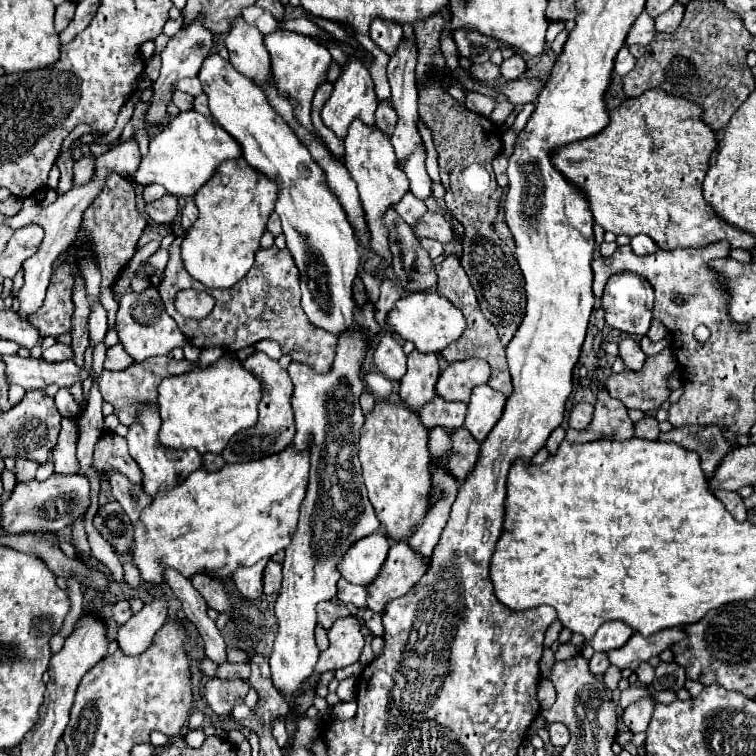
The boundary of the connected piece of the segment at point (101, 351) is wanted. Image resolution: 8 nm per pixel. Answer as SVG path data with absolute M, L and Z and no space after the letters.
M101 343L101 345L97 345L95 347L95 351L93 351L93 375L101 375L101 371L103 371L103 361L105 361L105 345Z

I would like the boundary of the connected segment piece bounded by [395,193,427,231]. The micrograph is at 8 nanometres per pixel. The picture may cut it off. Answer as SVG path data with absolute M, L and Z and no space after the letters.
M407 193L397 205L395 205L400 217L413 229L417 221L426 213L427 207L423 201L419 201L415 195Z

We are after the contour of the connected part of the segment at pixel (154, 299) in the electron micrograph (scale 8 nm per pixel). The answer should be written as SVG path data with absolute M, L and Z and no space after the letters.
M147 287L143 293L127 291L119 297L119 309L117 309L117 323L115 331L119 335L119 341L123 349L133 357L133 361L143 361L153 355L167 355L175 347L183 347L187 343L185 335L181 335L177 323L167 315L159 291L155 287Z

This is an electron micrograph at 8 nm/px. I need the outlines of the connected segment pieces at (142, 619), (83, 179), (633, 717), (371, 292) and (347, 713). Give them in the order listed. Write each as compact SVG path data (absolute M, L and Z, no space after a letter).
M151 601L139 613L135 613L117 631L119 649L125 655L141 655L153 641L153 635L167 621L167 603Z
M89 155L89 157L81 157L81 161L75 163L75 167L73 167L73 187L81 187L81 185L91 181L93 161L95 161L95 155Z
M639 699L623 711L621 719L631 733L643 733L651 721L651 715L653 715L653 701L651 699Z
M359 272L358 277L361 278L365 285L366 292L373 302L377 302L380 293L381 282L376 280L369 272Z
M351 701L351 703L337 703L333 707L333 711L331 711L331 717L335 717L335 719L351 719L355 715L355 711L357 711L357 703L355 701Z

